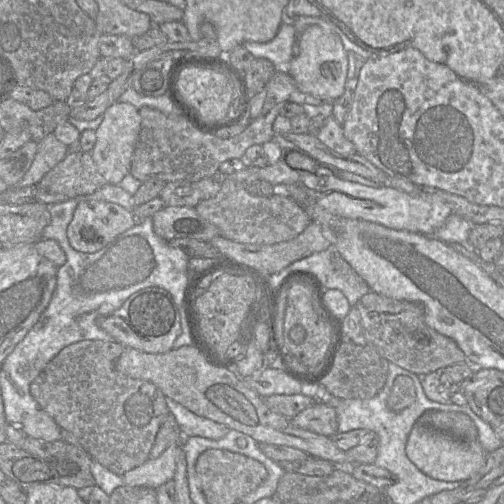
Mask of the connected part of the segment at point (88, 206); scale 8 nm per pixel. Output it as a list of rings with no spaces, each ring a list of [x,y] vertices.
[[[83,200],[77,205],[67,227],[67,238],[76,251],[94,253],[136,223],[132,211],[118,204]]]

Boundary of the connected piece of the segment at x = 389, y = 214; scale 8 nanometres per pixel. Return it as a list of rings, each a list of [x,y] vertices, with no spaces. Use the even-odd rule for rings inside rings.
[[[311,173],[295,184],[275,187],[275,194],[286,194],[304,210],[309,206],[318,206],[343,218],[370,221],[394,230],[431,236],[452,214],[451,208],[437,198],[411,196],[388,186],[371,188],[344,181],[336,175],[317,176]]]

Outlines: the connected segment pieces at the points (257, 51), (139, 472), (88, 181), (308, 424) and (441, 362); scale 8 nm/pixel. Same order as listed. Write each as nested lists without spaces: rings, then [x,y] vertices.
[[[285,20],[273,40],[267,43],[246,42],[245,49],[255,58],[265,58],[271,61],[275,70],[286,70],[292,61],[292,48],[295,41],[293,20]]]
[[[173,444],[169,446],[158,458],[148,459],[141,466],[126,472],[123,475],[124,485],[131,487],[148,487],[156,490],[162,484],[173,480],[176,472],[177,448],[179,445],[180,444]]]
[[[69,150],[36,184],[35,201],[45,204],[64,202],[79,195],[91,194],[106,184],[90,153]]]
[[[314,402],[290,420],[300,429],[327,437],[338,433],[336,409],[323,402]]]
[[[370,291],[355,305],[361,316],[366,344],[383,358],[416,375],[425,375],[440,368],[467,362],[457,343],[435,330],[424,321],[424,307],[420,303],[392,299]]]

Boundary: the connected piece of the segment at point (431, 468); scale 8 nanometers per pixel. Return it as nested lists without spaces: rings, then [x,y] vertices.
[[[416,423],[410,431],[405,446],[409,460],[425,475],[440,481],[466,481],[485,464],[487,453],[479,441],[466,443],[451,435]]]

